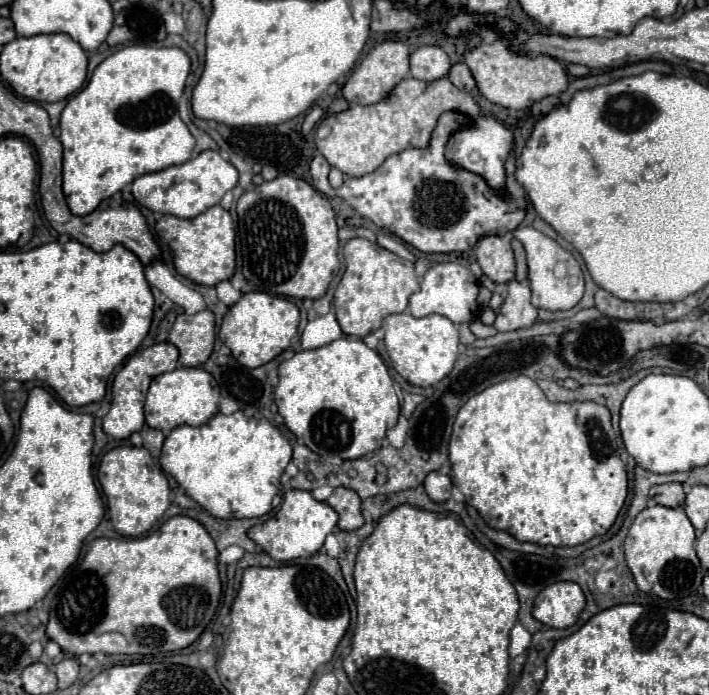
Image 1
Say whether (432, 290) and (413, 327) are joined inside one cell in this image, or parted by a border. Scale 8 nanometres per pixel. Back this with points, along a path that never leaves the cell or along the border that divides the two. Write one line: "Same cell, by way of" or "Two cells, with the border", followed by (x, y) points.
Two cells, with the border (411, 314), (415, 318), (440, 314), (445, 316), (445, 318), (449, 318), (453, 324), (461, 324)

